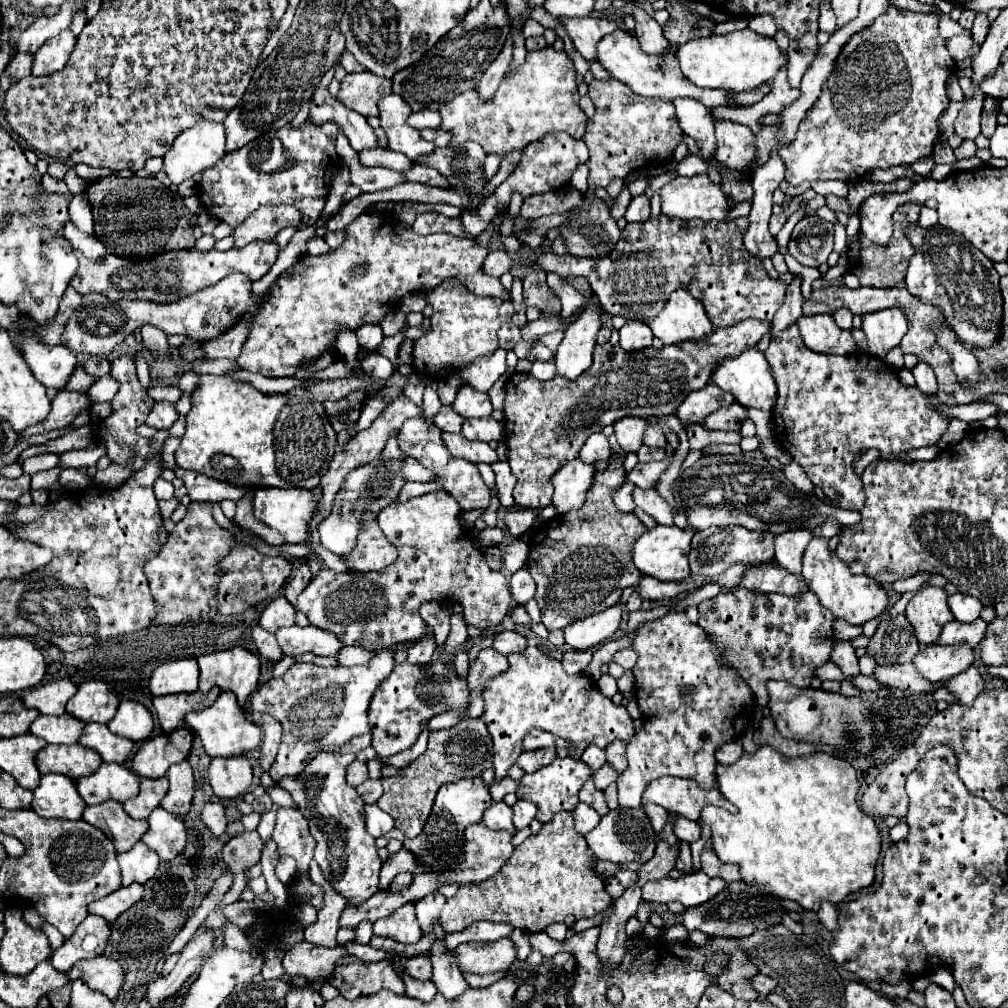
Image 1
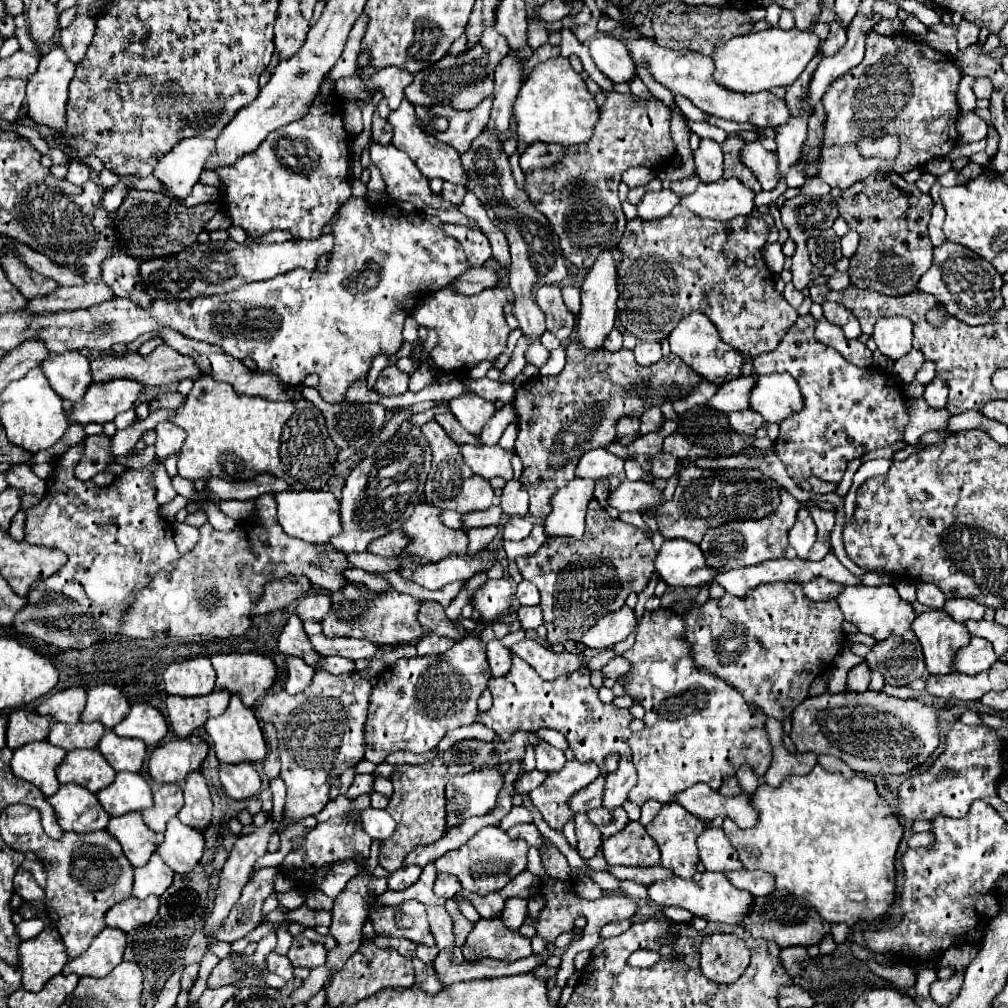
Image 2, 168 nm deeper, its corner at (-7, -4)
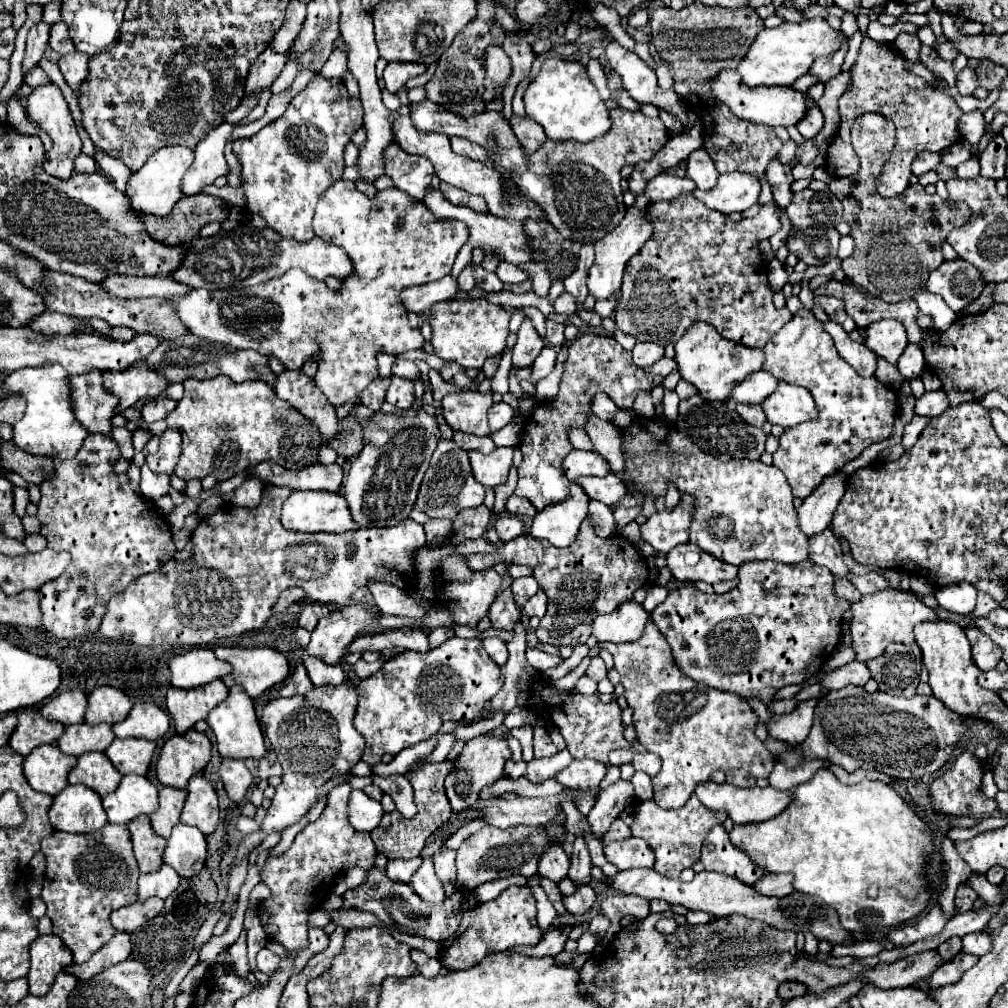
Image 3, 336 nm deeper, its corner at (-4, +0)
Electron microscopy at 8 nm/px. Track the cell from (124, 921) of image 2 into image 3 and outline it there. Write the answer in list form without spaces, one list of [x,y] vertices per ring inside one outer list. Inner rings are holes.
[[[148,898],[146,902],[134,902],[132,906],[114,910],[110,914],[110,920],[118,932],[132,932],[138,926],[142,926],[146,920],[154,918],[162,908],[164,902],[160,898]]]

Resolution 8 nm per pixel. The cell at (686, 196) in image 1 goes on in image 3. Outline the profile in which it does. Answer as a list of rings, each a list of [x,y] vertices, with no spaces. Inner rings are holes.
[[[728,172],[720,174],[720,180],[712,190],[694,190],[692,194],[710,210],[718,210],[728,216],[734,212],[744,212],[758,202],[760,180],[750,174]]]

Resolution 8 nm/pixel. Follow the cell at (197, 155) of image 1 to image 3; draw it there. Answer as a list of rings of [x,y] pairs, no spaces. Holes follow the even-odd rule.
[[[162,146],[160,150],[156,150],[156,154],[152,154],[152,158],[148,158],[148,162],[130,176],[128,196],[132,208],[144,214],[156,214],[156,216],[168,214],[174,208],[174,204],[182,198],[180,182],[186,170],[192,166],[192,162],[194,162],[194,148],[190,146]]]

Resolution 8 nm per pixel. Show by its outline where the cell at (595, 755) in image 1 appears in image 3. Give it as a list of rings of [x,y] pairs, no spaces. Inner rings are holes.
[[[614,750],[610,754],[610,764],[612,766],[622,766],[622,764],[628,764],[632,760],[632,752],[630,750]]]

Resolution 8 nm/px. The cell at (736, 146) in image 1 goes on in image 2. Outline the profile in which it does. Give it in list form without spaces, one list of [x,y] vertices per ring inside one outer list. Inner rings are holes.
[[[747,142],[743,148],[743,162],[757,176],[763,190],[775,190],[779,182],[779,162],[773,152],[765,150],[759,142]]]

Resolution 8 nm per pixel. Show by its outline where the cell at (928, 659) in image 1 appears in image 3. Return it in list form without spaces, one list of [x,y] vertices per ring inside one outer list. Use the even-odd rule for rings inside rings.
[[[972,624],[966,628],[966,634],[970,636],[968,640],[972,642],[972,660],[980,670],[990,670],[996,668],[998,660],[1002,658],[1002,650],[980,630],[972,628]]]

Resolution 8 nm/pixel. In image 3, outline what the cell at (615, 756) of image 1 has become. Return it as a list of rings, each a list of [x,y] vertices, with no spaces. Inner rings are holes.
[[[622,778],[616,780],[606,790],[600,790],[596,804],[588,814],[588,822],[590,822],[596,838],[602,838],[602,834],[620,816],[620,812],[626,808],[626,804],[632,796],[634,794],[632,794],[630,780],[622,780]]]

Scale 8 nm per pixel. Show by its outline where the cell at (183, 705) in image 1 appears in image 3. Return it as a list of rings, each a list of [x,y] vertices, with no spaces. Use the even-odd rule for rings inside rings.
[[[214,680],[208,686],[196,690],[170,688],[166,694],[166,708],[174,720],[176,734],[188,732],[198,720],[206,720],[208,712],[216,708],[228,696],[228,688],[222,680]]]

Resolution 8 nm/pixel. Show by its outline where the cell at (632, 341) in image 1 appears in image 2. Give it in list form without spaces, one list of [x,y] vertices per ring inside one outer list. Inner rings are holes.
[[[639,342],[635,346],[635,358],[641,366],[651,366],[651,364],[657,364],[661,360],[661,344],[657,342]]]

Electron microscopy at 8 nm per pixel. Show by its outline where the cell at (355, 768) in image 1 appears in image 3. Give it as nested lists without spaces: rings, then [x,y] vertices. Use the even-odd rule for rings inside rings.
[[[348,782],[330,790],[322,816],[316,822],[308,824],[284,854],[266,860],[262,882],[272,890],[272,896],[258,904],[258,916],[268,938],[278,940],[292,952],[304,950],[308,946],[308,914],[310,910],[314,910],[314,906],[320,906],[326,900],[334,878],[344,874],[352,866],[360,866],[364,870],[374,866],[376,848],[370,834],[354,830],[348,822],[350,792],[352,788]]]

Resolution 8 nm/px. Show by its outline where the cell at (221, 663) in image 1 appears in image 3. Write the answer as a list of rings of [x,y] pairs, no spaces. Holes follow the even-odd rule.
[[[214,648],[216,658],[228,662],[232,672],[224,678],[224,684],[238,684],[250,698],[258,698],[266,688],[280,684],[288,676],[288,660],[272,648]]]

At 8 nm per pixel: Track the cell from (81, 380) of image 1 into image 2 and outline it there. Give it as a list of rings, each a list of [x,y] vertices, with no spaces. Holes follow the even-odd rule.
[[[161,344],[157,346],[149,356],[141,356],[137,352],[133,354],[121,354],[121,356],[97,356],[95,360],[91,360],[91,370],[93,370],[93,380],[95,382],[105,382],[111,378],[131,378],[137,380],[145,386],[169,386],[173,382],[181,382],[185,378],[197,380],[201,376],[201,368],[195,364],[193,358],[183,356],[179,352],[175,352],[173,348]]]

